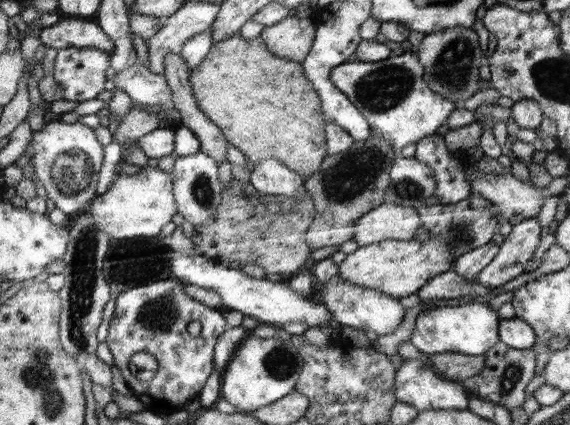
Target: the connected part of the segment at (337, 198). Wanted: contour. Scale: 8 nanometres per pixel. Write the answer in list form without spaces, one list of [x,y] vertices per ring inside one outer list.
[[[372,132],[365,140],[353,141],[345,152],[328,154],[320,169],[304,180],[304,188],[314,199],[315,208],[318,208],[307,236],[311,249],[316,251],[353,239],[357,222],[362,216],[387,202],[386,190],[390,186],[390,168],[396,155],[390,140]]]

